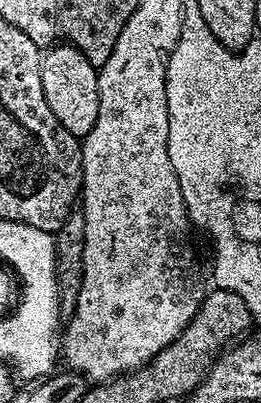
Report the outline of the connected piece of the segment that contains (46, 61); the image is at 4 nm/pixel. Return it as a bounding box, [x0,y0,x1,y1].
[39,45,99,137]

